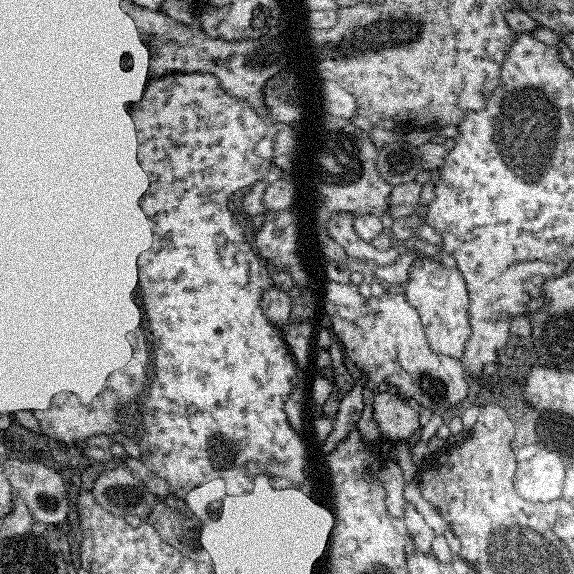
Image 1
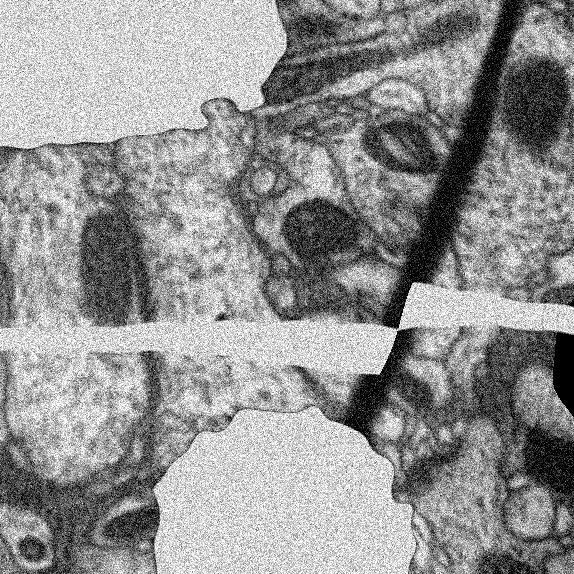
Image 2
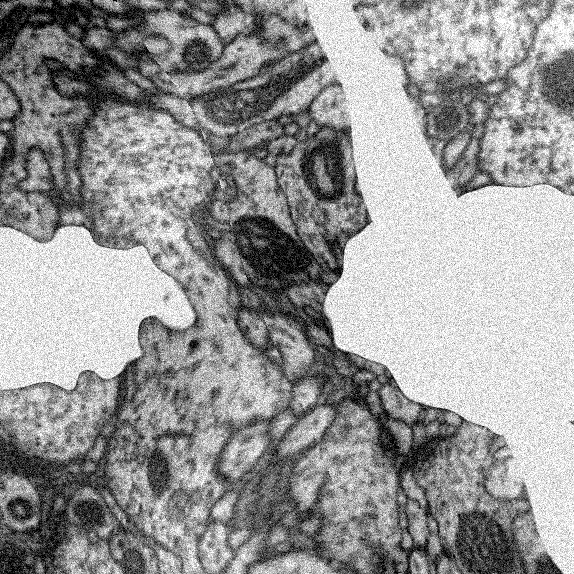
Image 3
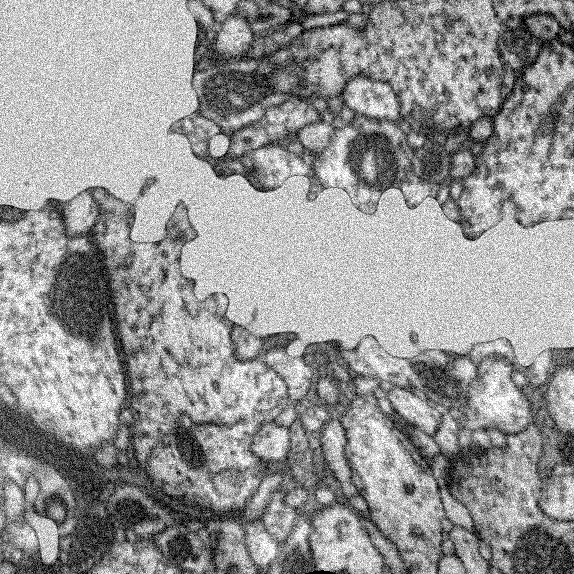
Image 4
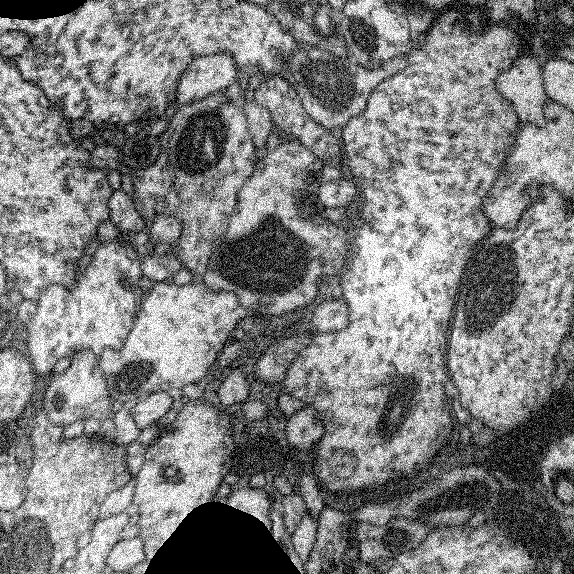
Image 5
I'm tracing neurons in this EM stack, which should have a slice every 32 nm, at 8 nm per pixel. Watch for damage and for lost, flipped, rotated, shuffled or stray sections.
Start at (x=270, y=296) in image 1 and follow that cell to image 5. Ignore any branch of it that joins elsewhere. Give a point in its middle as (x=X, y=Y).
(x=330, y=313)

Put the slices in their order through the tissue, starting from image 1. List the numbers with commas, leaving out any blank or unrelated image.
1, 2, 3, 4, 5

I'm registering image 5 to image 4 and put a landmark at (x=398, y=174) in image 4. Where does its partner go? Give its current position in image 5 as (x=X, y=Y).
(x=176, y=158)

